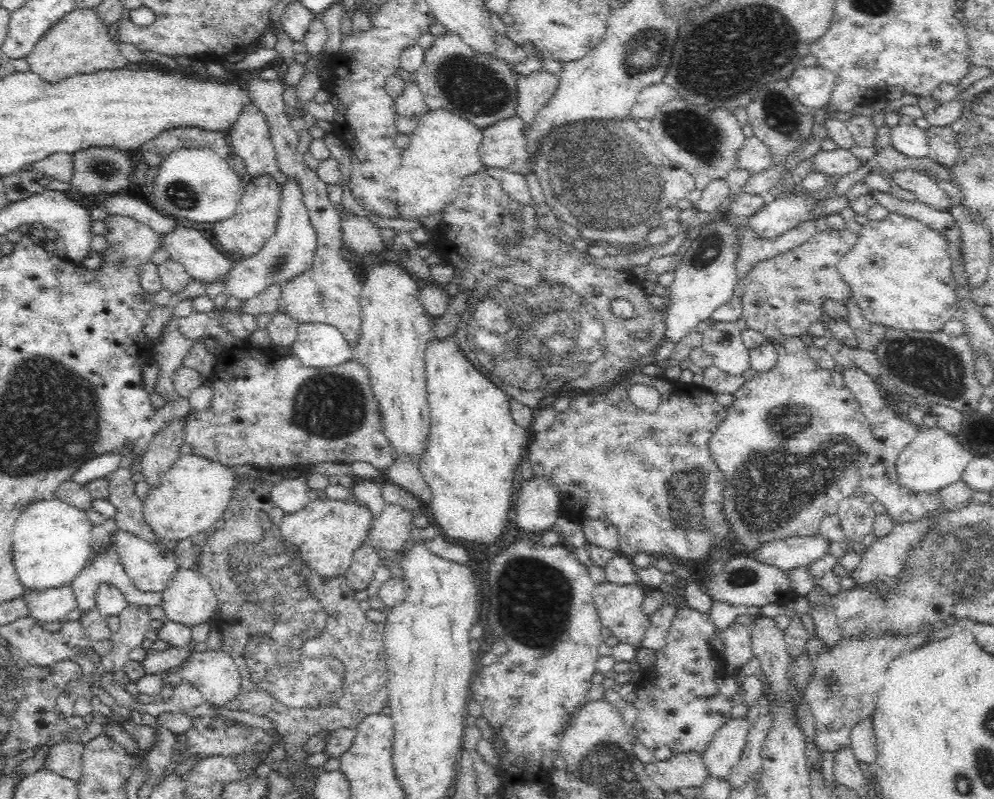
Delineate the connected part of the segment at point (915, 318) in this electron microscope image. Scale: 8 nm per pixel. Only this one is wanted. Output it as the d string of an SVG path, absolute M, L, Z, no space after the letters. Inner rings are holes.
M889 213L879 221L861 226L855 245L838 262L837 271L851 288L851 299L872 323L900 330L940 331L944 324L957 316L956 281L951 271L947 238L920 221Z

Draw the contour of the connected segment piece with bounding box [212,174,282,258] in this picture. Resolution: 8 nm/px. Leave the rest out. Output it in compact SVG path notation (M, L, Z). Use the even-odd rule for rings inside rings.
M262 174L258 178L252 178L243 187L243 196L236 212L226 220L214 224L214 238L222 244L222 248L229 254L250 258L254 256L265 244L275 231L278 220L279 204L282 198L281 184L278 184L271 176Z

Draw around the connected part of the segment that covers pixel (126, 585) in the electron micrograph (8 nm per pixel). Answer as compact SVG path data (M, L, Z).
M115 536L110 538L110 546L86 563L70 583L77 598L78 610L85 613L97 606L95 596L98 585L102 583L110 583L120 589L130 606L161 606L162 593L142 592L128 578L120 564Z

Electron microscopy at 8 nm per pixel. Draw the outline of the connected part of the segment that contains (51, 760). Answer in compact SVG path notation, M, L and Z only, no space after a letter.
M64 740L48 749L44 768L76 781L82 776L82 754L83 747L78 742Z

